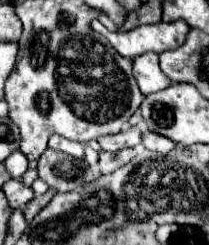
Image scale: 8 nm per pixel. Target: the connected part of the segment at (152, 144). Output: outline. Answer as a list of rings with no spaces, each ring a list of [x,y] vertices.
[[[151,131],[143,133],[143,145],[145,145],[149,151],[161,153],[161,155],[169,153],[169,151],[175,147],[175,143],[173,143],[171,139],[167,139],[167,137],[163,137],[163,135],[155,135],[155,133],[151,133]]]

